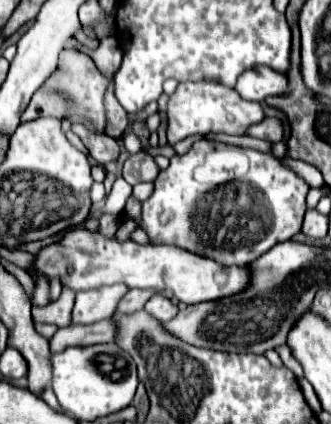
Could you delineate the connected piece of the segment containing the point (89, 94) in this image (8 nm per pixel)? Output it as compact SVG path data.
M64 50L60 54L60 66L54 74L42 84L42 88L32 96L28 108L22 114L22 122L32 122L36 118L88 118L96 124L100 132L104 132L106 114L104 114L104 92L108 88L108 80L98 72L92 58L84 52Z

